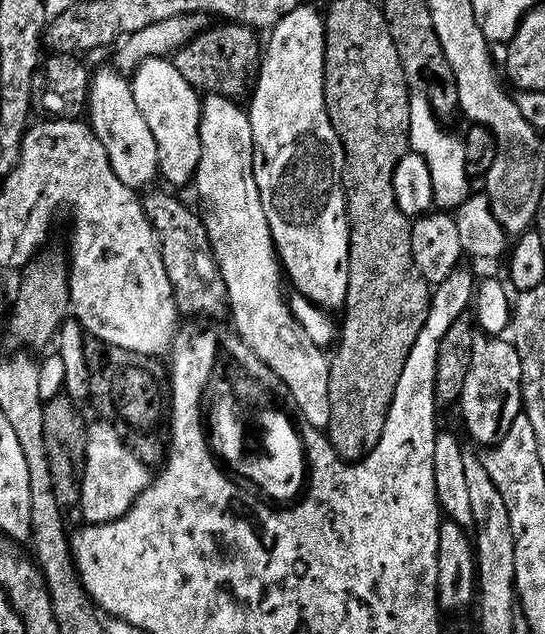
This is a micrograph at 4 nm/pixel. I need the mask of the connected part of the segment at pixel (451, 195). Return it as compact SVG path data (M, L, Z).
M412 94L411 97L411 145L414 154L425 157L430 167L430 177L433 179L434 208L451 213L461 208L472 194L471 176L467 172L467 158L463 139L443 129L444 124L423 100L422 95Z

